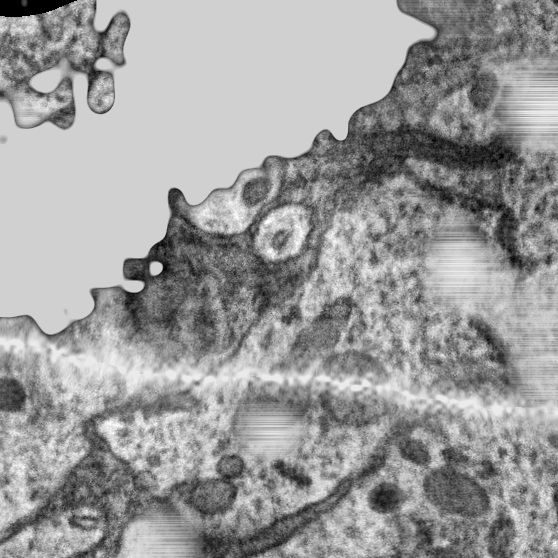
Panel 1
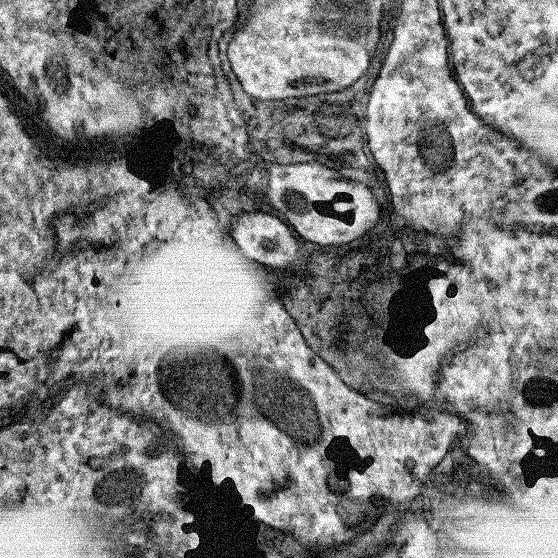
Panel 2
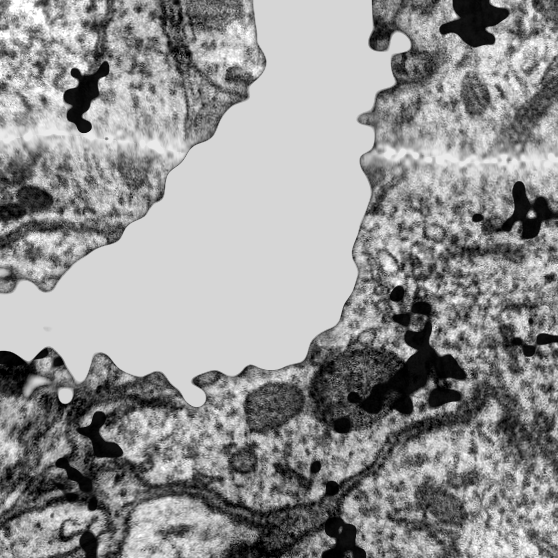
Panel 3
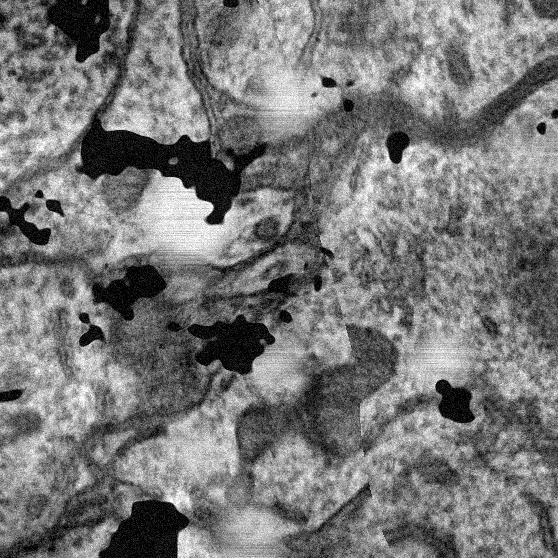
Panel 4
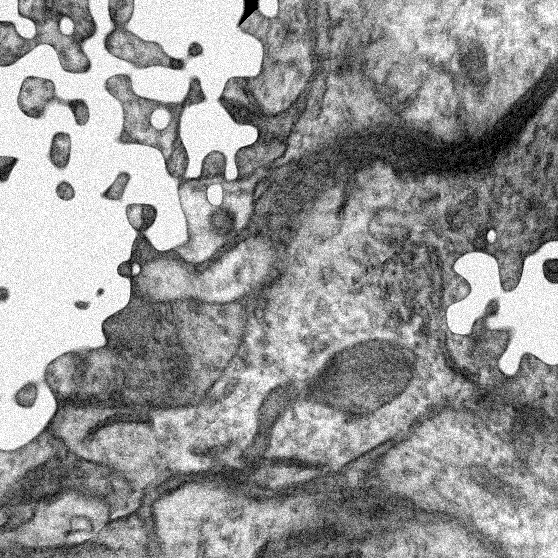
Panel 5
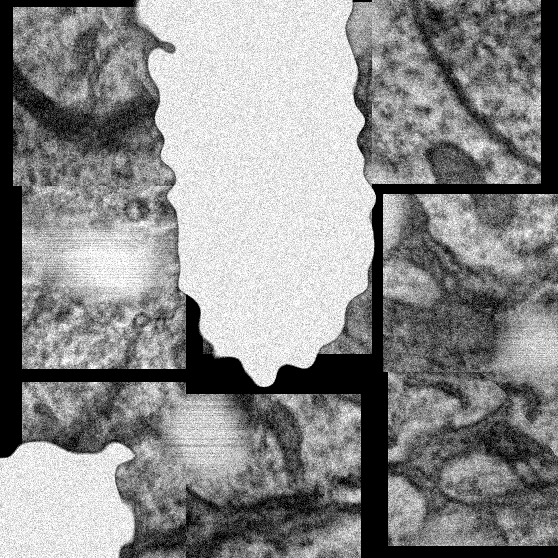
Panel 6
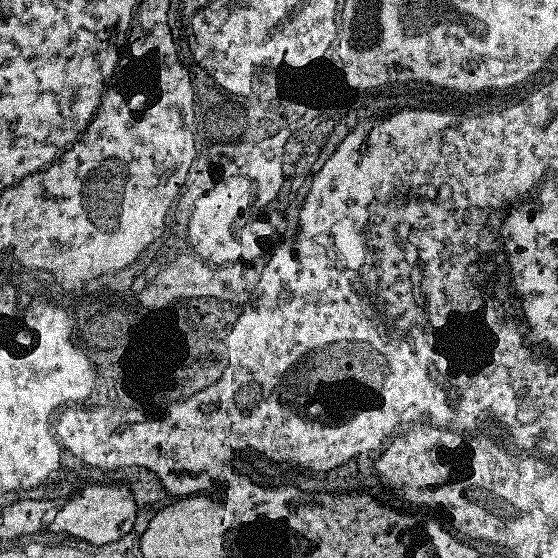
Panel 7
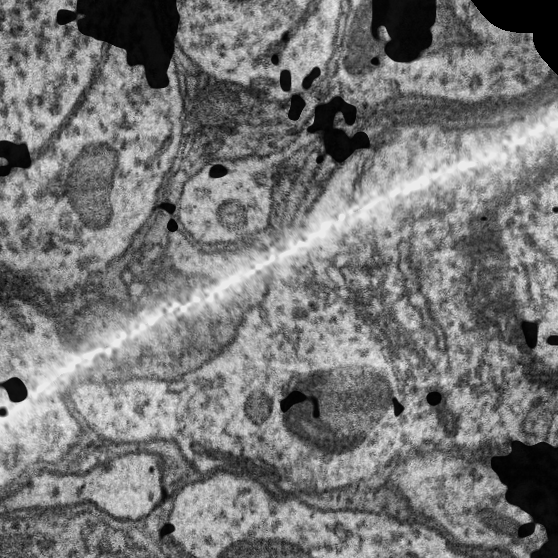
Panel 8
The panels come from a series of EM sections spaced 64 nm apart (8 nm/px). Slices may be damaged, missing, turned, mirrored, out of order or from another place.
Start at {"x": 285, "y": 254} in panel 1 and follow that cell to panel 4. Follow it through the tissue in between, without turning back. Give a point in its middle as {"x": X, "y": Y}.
{"x": 285, "y": 263}

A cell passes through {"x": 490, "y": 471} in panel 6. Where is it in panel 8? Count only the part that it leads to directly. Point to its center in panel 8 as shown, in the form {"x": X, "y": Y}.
{"x": 130, "y": 488}

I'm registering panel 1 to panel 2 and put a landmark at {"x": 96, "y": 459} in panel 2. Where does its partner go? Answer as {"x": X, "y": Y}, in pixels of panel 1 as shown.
{"x": 481, "y": 465}

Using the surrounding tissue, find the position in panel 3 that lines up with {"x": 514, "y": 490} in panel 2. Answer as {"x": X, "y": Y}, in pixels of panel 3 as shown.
{"x": 13, "y": 500}

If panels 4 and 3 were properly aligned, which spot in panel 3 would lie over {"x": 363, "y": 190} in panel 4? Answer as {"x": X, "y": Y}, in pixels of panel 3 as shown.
{"x": 382, "y": 212}

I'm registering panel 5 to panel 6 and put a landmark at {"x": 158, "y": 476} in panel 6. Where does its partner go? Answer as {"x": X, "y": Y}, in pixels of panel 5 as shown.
{"x": 438, "y": 452}

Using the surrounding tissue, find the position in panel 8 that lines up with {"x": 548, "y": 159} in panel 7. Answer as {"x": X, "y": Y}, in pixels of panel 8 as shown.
{"x": 556, "y": 161}

